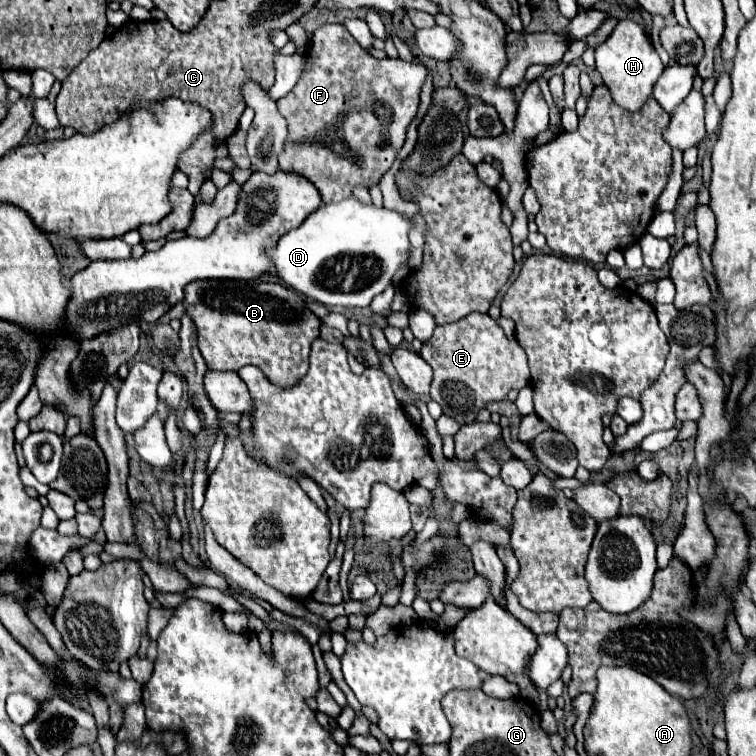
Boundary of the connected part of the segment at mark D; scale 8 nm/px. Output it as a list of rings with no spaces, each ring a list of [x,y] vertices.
[[[353,195],[341,203],[321,205],[303,225],[285,233],[271,259],[277,275],[295,291],[323,303],[343,307],[369,307],[377,293],[393,283],[395,273],[409,261],[409,231],[415,223],[387,207],[361,203]]]

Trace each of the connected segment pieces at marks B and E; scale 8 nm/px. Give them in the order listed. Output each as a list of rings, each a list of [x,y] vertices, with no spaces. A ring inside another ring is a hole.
[[[209,279],[193,281],[185,287],[185,313],[193,319],[197,327],[199,351],[207,361],[209,369],[217,371],[239,371],[245,365],[259,367],[269,381],[285,387],[297,383],[309,369],[311,343],[319,337],[321,319],[307,307],[301,295],[281,283],[263,281],[237,281],[237,279]]]
[[[469,313],[457,323],[441,325],[433,337],[423,343],[419,353],[433,367],[431,399],[443,407],[443,413],[467,425],[489,401],[501,401],[511,389],[529,385],[529,365],[525,351],[515,339],[507,339],[503,329],[487,313]]]

